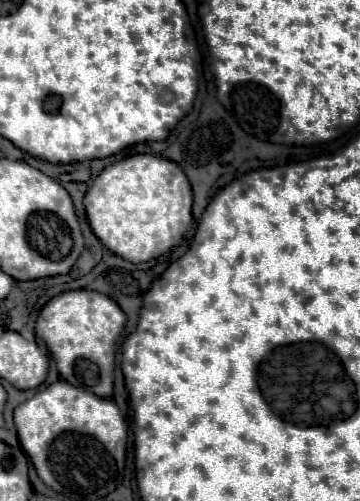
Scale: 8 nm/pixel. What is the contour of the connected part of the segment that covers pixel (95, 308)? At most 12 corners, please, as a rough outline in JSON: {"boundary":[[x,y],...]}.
{"boundary":[[80,289],[44,305],[36,335],[64,381],[112,397],[124,311]]}

